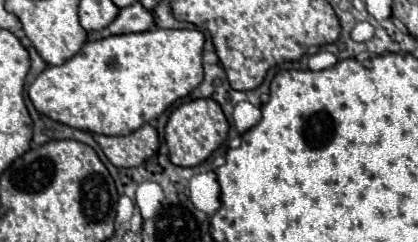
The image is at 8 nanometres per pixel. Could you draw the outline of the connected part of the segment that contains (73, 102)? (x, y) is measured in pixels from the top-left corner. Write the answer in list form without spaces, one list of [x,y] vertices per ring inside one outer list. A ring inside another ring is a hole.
[[[152,29],[142,33],[112,35],[86,43],[78,55],[60,67],[48,65],[36,81],[28,87],[28,97],[36,111],[50,117],[52,121],[70,125],[74,129],[102,133],[102,135],[130,135],[144,123],[154,121],[172,103],[190,95],[204,77],[202,69],[202,47],[204,35],[192,29]]]

